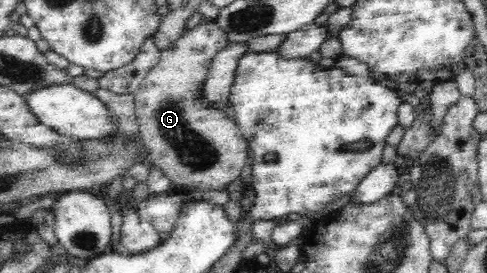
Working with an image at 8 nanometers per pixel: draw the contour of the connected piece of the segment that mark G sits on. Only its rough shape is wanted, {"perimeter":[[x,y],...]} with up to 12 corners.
{"perimeter":[[203,16],[133,94],[146,162],[226,190],[249,142],[204,101],[230,41]]}

